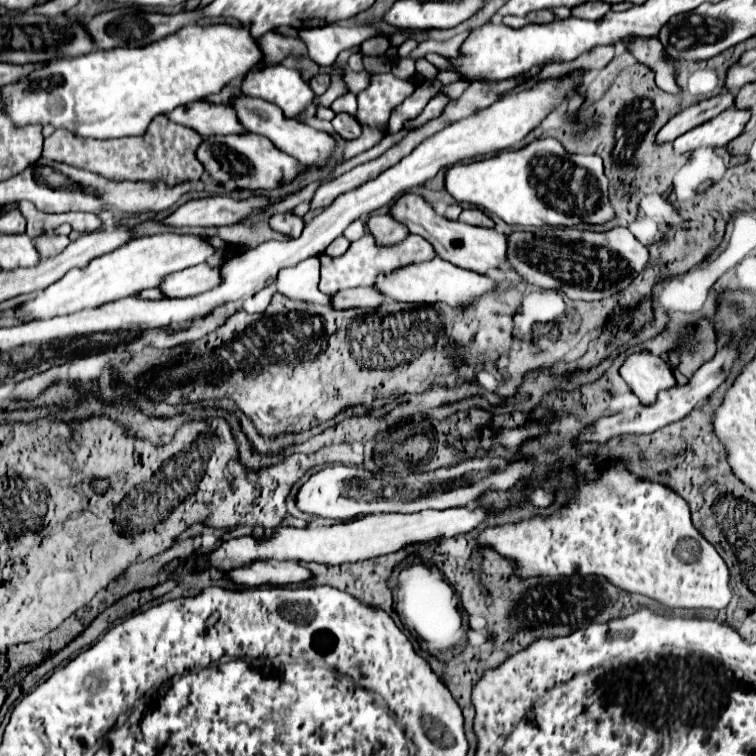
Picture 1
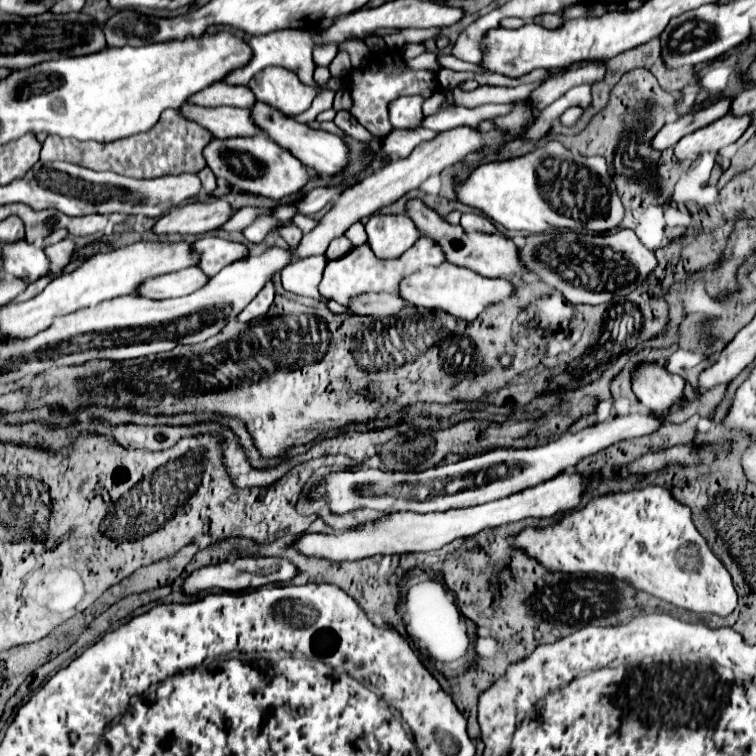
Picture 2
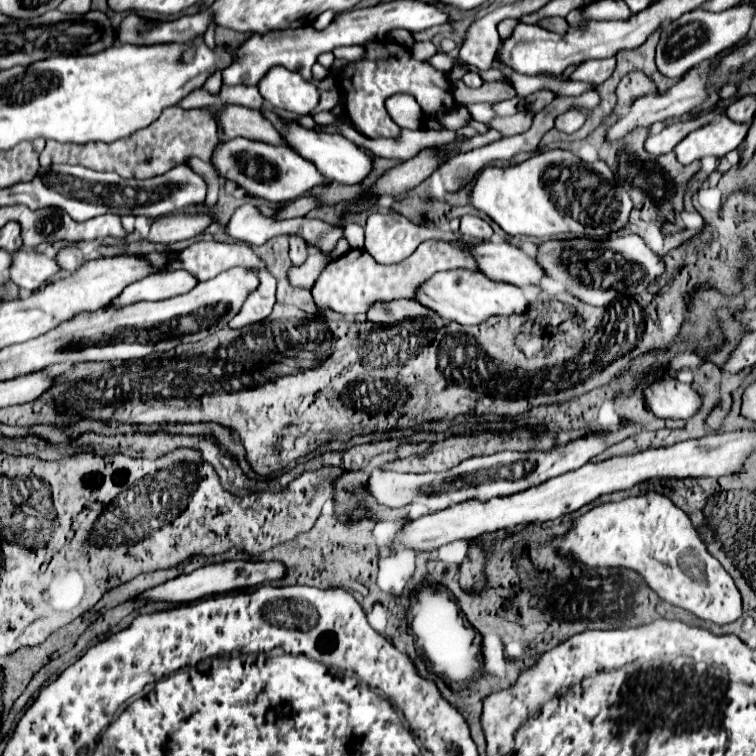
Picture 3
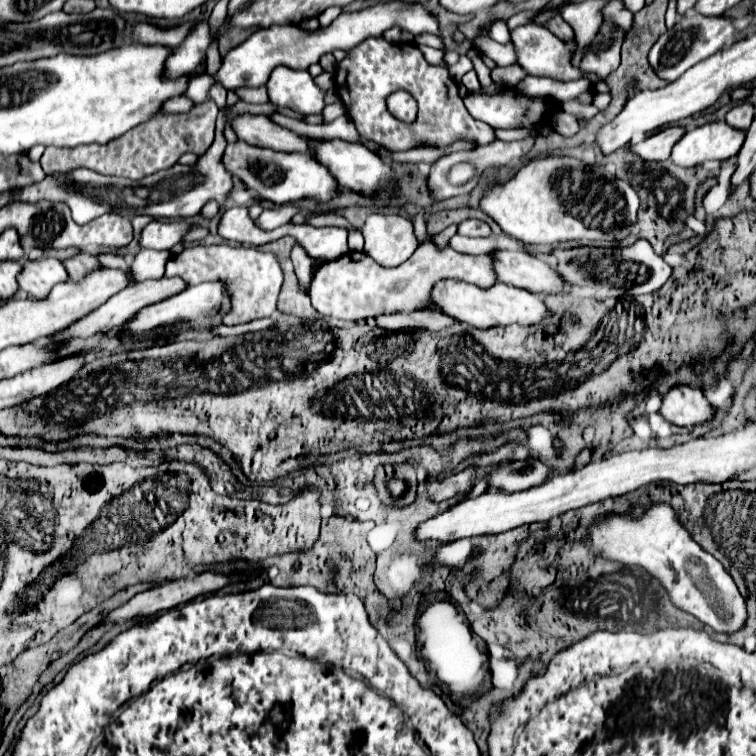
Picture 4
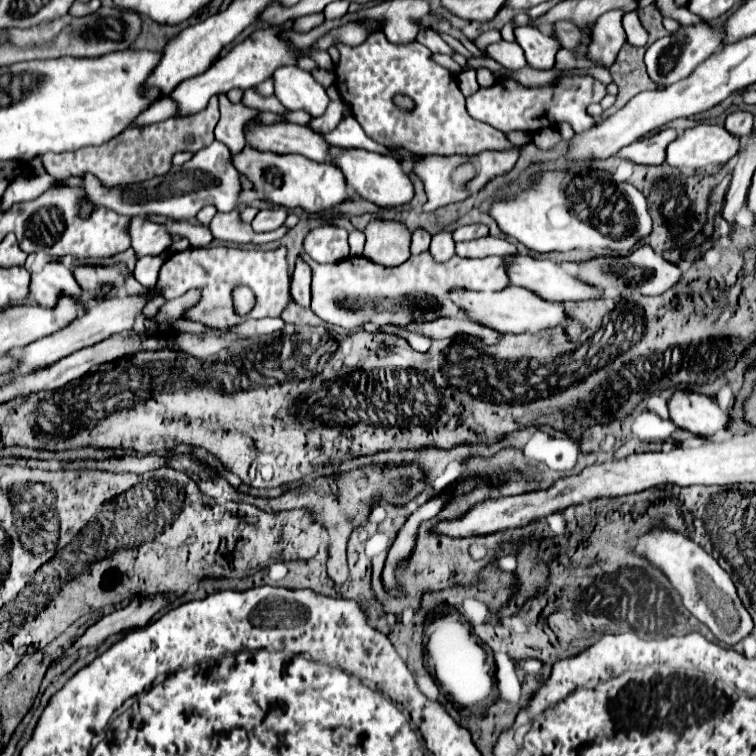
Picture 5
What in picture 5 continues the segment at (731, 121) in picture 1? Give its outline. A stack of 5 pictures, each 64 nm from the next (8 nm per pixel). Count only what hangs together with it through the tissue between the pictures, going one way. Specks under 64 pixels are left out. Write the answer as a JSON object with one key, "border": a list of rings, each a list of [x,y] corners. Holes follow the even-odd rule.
{"border":[[[698,124],[694,128],[684,130],[670,146],[668,146],[668,156],[666,164],[678,168],[678,170],[698,170],[704,168],[706,164],[712,162],[728,162],[732,156],[736,156],[740,150],[740,138],[732,136],[726,132],[724,126],[718,124]]]}

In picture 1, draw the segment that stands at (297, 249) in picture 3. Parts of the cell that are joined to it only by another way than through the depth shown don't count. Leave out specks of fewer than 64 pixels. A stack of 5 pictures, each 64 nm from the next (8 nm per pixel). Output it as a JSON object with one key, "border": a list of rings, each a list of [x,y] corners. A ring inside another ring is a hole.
{"border":[[[282,212],[282,214],[274,214],[268,218],[268,224],[272,230],[282,232],[286,236],[300,236],[302,228],[304,228],[304,220],[292,212]]]}

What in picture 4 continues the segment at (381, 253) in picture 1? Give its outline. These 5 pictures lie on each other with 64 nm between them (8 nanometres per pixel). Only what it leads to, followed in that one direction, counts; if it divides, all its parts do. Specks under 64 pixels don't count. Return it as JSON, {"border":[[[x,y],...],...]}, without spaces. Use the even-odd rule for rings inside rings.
{"border":[[[424,242],[416,248],[416,252],[400,266],[396,268],[384,268],[378,262],[374,262],[366,252],[348,252],[348,256],[340,256],[340,262],[324,262],[312,280],[312,306],[324,314],[324,316],[334,316],[344,322],[356,322],[364,318],[374,318],[376,314],[382,312],[412,312],[416,308],[434,308],[430,302],[430,290],[436,280],[440,278],[458,278],[470,284],[478,284],[480,288],[488,288],[496,284],[496,276],[492,270],[492,260],[490,256],[470,256],[470,254],[460,254],[452,250],[450,246],[438,248],[432,242]]]}

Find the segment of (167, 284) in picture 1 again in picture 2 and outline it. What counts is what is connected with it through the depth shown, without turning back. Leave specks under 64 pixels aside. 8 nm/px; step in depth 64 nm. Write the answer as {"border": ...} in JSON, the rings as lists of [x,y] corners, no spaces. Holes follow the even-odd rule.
{"border":[[[198,266],[192,268],[184,268],[178,272],[170,272],[152,280],[146,280],[136,294],[140,296],[148,296],[148,298],[178,298],[178,296],[186,296],[196,292],[196,288],[202,288],[204,284],[208,284],[210,276],[204,276],[204,272],[200,272]]]}

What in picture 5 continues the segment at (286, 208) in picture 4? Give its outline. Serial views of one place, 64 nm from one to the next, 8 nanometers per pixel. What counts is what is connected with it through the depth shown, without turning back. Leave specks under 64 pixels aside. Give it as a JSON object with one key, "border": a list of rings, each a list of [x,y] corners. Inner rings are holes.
{"border":[[[278,208],[278,210],[260,210],[256,214],[256,218],[252,220],[252,228],[256,232],[270,232],[280,228],[288,218],[288,210],[286,208]]]}

